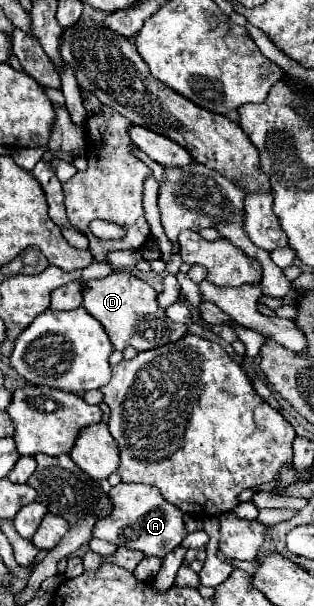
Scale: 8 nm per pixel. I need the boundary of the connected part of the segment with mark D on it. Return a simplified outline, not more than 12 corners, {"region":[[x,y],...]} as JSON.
{"region":[[115,269],[83,281],[83,307],[113,347],[147,351],[187,333],[155,289]]}

